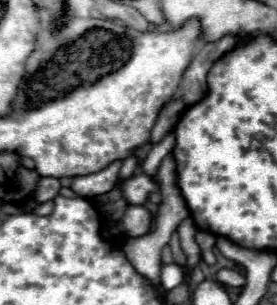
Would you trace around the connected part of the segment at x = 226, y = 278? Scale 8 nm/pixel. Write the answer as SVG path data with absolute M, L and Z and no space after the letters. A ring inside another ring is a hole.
M222 268L222 270L218 270L218 282L222 282L222 284L226 284L226 286L242 286L242 278L238 280L238 272L236 270L230 270L230 268ZM234 274L236 274L236 280L234 280Z

